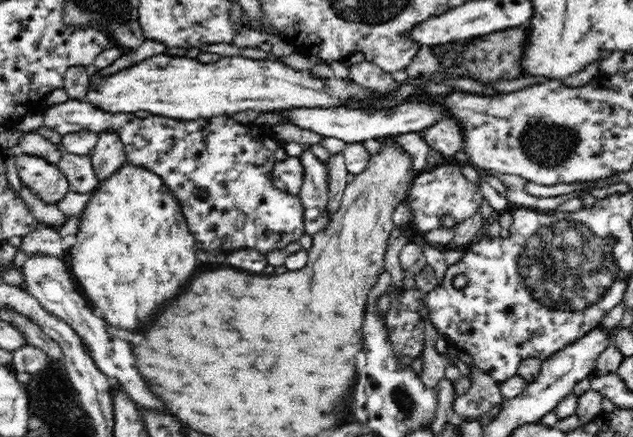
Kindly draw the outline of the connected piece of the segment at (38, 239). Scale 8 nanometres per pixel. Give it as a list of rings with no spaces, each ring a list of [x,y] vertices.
[[[45,223],[37,224],[33,232],[22,237],[21,244],[17,247],[28,257],[33,256],[34,253],[44,253],[45,256],[62,256],[67,253],[64,248],[63,238],[59,235],[57,228]]]

